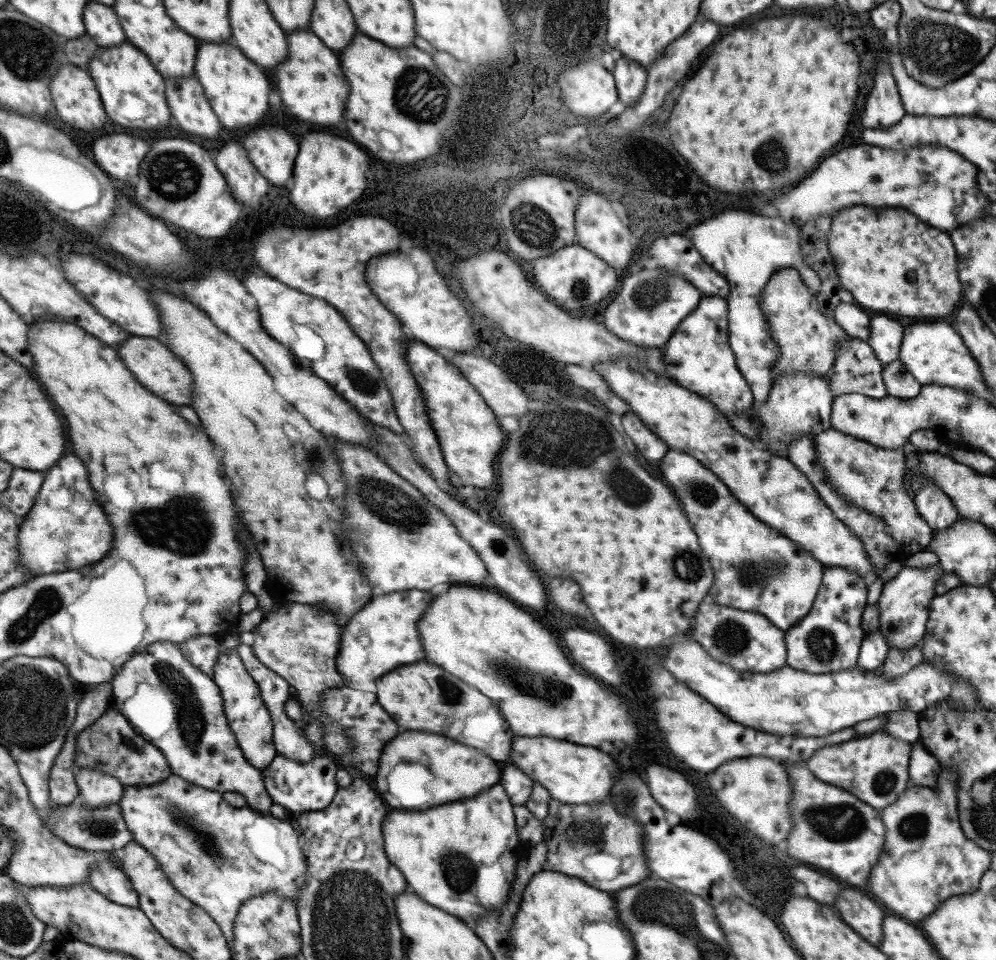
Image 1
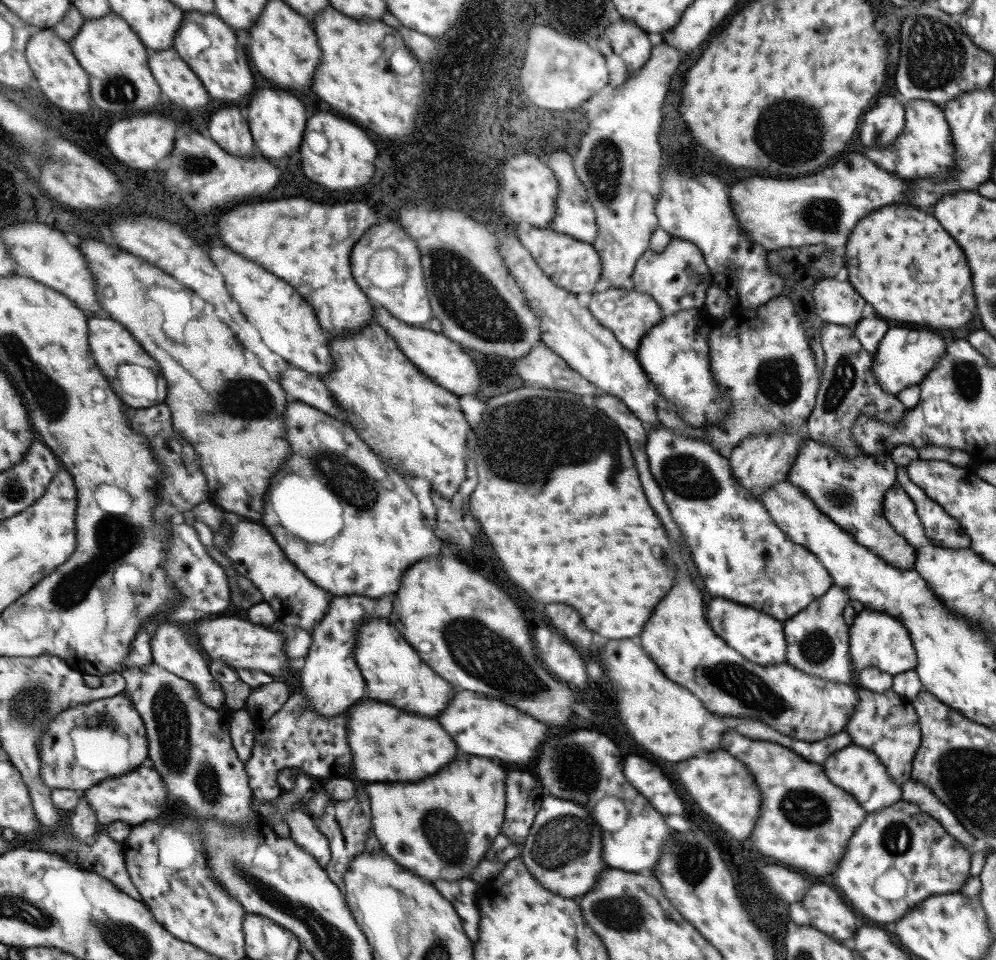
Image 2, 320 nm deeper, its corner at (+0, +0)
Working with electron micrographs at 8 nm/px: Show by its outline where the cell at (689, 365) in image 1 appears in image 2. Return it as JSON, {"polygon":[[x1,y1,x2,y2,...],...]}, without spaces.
{"polygon":[[699,308,680,310,671,316,662,319,646,330,639,339,634,353,641,370,648,381,656,388,656,391,669,402,669,407,678,412,678,416,690,426,701,427,720,421,728,411,729,402,722,397,720,388,713,380,708,359,708,332,719,327,723,320,712,317,706,312,701,313]]}

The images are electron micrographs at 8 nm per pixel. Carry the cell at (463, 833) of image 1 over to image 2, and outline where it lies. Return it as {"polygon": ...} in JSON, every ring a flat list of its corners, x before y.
{"polygon":[[461,754,436,775,417,782,369,784,374,829,382,848,431,884,437,879,469,879,505,822,506,773,489,758]]}

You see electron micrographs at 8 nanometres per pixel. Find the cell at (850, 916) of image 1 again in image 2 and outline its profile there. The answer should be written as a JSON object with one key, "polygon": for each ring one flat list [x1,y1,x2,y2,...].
{"polygon":[[815,884,805,889,800,902,809,915,810,926,837,941,848,943,855,934,857,920,841,898,829,886]]}

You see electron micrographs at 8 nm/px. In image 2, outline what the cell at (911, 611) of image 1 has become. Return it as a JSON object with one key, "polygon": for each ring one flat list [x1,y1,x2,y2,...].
{"polygon":[[866,610,856,613,848,628,848,651,852,666,852,682,864,668,876,668,881,672,896,675,911,670,916,665,915,651,907,630,888,614]]}

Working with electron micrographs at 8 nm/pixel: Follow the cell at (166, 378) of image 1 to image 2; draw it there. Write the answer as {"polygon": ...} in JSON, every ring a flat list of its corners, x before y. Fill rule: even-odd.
{"polygon":[[92,315,89,319,90,325,90,349,93,353,95,360,99,360,99,368,103,368,103,374,109,378,109,382,111,382,111,386,115,388,115,392,119,392,119,396,129,404,129,406,133,406,133,408,143,408,143,407,152,407,161,404,162,402,166,402,166,396,168,395,168,382,164,377,161,365,157,360,154,359,153,356,150,355,143,348,143,345,134,337,134,333,129,332,127,328,123,326,120,322,117,322,115,319,111,319,109,317,96,317],[123,364,137,364,139,366,146,366,148,369,153,371,153,374,157,378,159,397,158,399,149,402,147,400,141,400,139,398,131,398,131,396,127,396,127,392,123,390,123,386,121,386,121,380,119,380,119,366,123,366]]}

